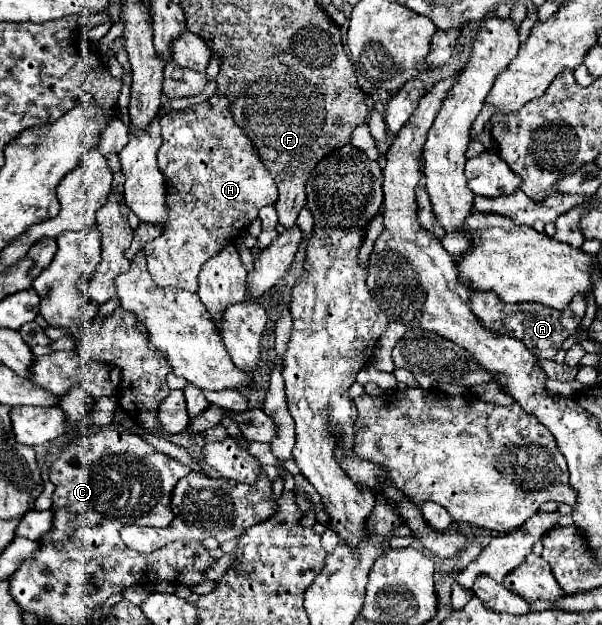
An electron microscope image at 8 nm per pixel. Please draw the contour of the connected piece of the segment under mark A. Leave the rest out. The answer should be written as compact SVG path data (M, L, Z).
M472 293L470 307L472 307L474 315L482 321L482 325L486 325L488 329L520 339L538 359L554 359L554 355L562 347L562 341L566 337L570 337L576 331L576 327L580 325L586 303L584 303L584 299L576 297L564 311L558 311L558 309L550 309L546 305L534 305L534 303L506 305L504 301L498 301L498 297L494 297L494 293Z

